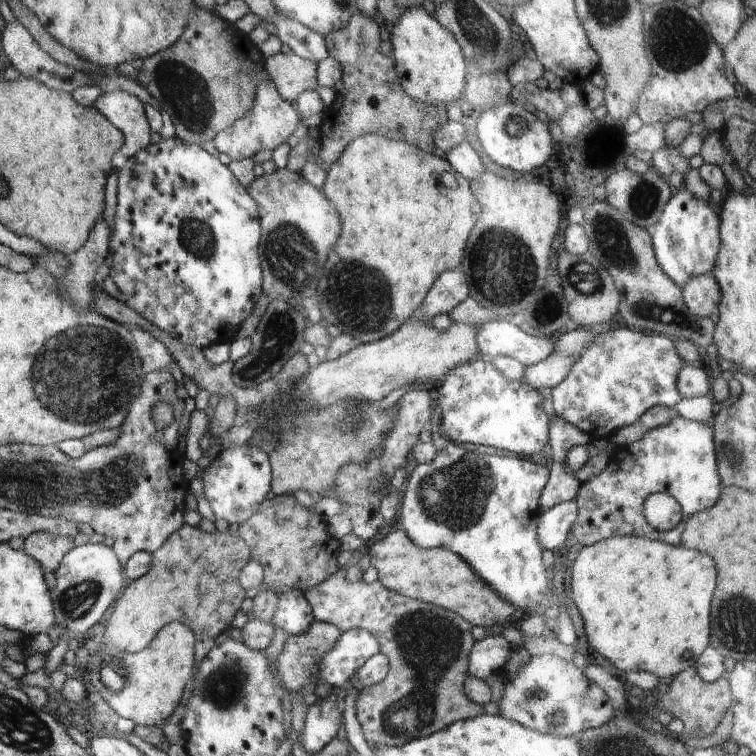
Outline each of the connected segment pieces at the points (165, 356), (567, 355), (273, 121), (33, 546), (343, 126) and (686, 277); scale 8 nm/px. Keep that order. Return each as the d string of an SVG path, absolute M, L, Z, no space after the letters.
M142 328L130 330L143 372L167 370L172 374L175 360L168 349L146 330L142 330Z
M579 327L555 337L555 348L548 358L525 370L524 380L534 388L554 388L570 374L572 365L589 347L598 329Z
M272 80L259 83L254 106L251 111L242 119L238 119L230 128L218 133L213 142L219 152L228 154L231 160L250 158L261 150L267 148L274 150L283 142L288 142L292 134L301 129L300 113L285 101L277 91Z
M35 532L25 538L23 551L34 557L46 572L56 572L64 556L74 550L74 539L47 532Z
M356 12L350 18L346 28L328 33L325 37L325 43L332 58L335 58L342 69L342 84L344 88L337 92L333 103L326 108L322 114L322 120L319 124L321 132L321 152L316 160L320 164L326 162L330 166L336 162L342 151L356 137L377 134L383 137L394 139L395 141L406 141L416 144L422 152L435 152L436 146L433 141L433 132L440 128L440 125L446 123L447 107L444 105L429 105L425 102L412 98L401 85L401 80L396 74L395 60L380 53L380 25L377 17L369 17L360 12Z
M682 187L664 205L660 218L650 230L660 268L681 290L692 277L711 275L713 272L721 238L719 215L709 203Z

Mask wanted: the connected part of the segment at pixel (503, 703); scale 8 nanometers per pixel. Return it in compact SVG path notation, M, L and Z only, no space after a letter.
M543 654L532 657L512 680L505 681L504 694L497 702L499 714L512 722L557 737L576 738L583 730L596 728L608 722L616 713L608 695L572 661L559 656Z

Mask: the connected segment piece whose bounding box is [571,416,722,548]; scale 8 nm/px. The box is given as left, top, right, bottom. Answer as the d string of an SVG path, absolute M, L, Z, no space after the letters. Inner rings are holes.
M677 416L668 424L649 430L640 440L628 446L618 446L610 456L606 468L590 480L581 483L577 497L578 518L572 527L573 544L577 547L587 547L606 540L608 537L646 537L652 540L662 540L665 543L678 546L681 544L681 534L686 521L692 514L712 508L720 498L721 478L715 457L713 428L711 423L691 421ZM654 493L666 493L673 496L681 506L682 520L669 531L654 530L648 524L643 513L644 499Z

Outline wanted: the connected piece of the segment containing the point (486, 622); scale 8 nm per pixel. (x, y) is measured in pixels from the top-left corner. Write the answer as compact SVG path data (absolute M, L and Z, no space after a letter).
M398 529L368 546L370 566L377 570L378 582L398 595L418 599L460 614L472 627L488 629L494 624L507 626L516 610L513 604L497 595L459 556L445 548L423 549Z

